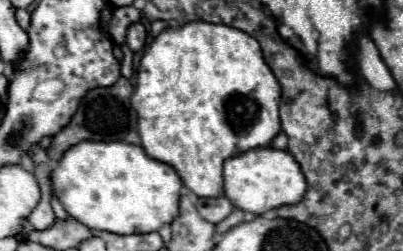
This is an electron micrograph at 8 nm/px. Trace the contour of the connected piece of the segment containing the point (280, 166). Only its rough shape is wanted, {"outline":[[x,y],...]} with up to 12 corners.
{"outline":[[253,148],[223,164],[225,196],[251,214],[307,190],[287,150]]}

